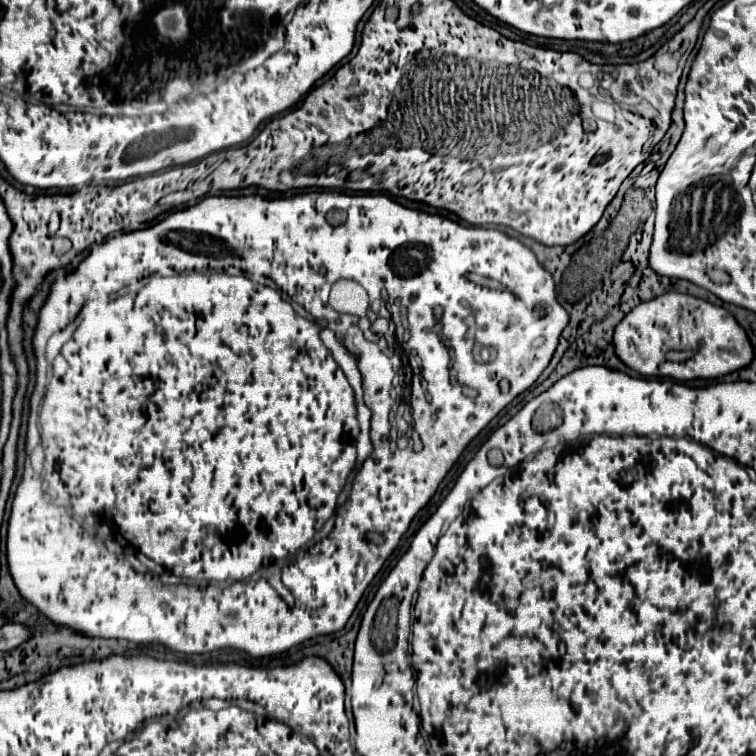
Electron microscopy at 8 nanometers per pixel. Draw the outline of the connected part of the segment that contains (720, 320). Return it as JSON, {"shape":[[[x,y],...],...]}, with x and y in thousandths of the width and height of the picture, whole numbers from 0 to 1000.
{"shape":[[[880,386],[840,405],[813,434],[816,474],[848,497],[877,497],[898,505],[943,503],[993,481],[993,452],[967,413],[935,397]]]}

